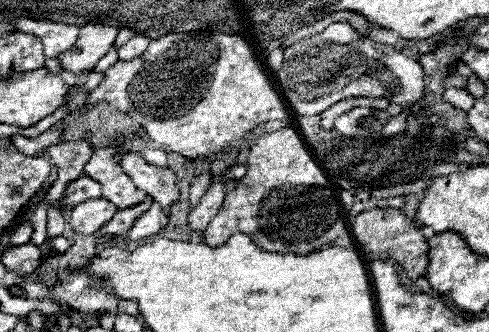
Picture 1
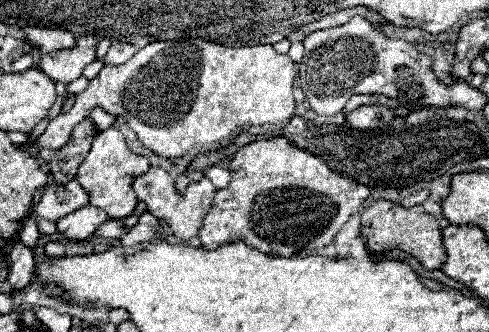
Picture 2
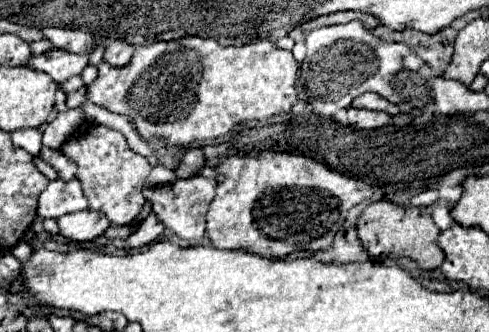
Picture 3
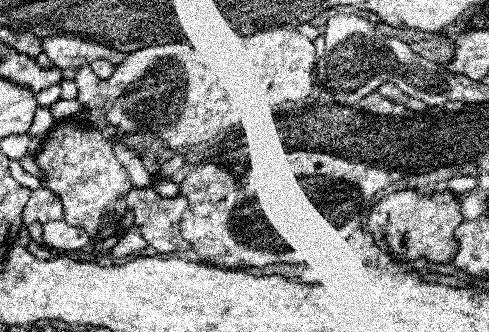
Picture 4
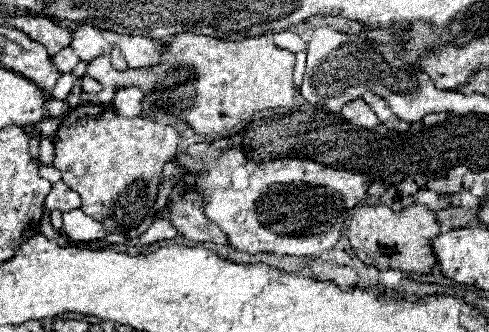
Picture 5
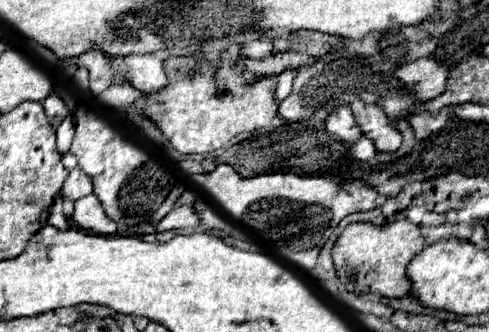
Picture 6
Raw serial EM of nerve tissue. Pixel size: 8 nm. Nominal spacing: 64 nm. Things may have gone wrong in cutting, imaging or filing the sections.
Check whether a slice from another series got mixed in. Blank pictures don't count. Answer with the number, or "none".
none

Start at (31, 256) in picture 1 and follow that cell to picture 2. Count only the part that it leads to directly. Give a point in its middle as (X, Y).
(21, 258)

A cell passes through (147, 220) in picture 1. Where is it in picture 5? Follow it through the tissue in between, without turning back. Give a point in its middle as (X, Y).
(162, 229)

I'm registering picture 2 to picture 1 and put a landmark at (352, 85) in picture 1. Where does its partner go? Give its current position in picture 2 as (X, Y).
(367, 78)

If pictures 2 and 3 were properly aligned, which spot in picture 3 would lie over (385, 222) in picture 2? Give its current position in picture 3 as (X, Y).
(385, 222)

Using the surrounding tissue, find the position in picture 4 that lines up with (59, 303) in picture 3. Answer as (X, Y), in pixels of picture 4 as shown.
(42, 312)

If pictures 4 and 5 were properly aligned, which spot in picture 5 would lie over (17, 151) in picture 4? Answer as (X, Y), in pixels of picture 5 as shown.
(37, 141)

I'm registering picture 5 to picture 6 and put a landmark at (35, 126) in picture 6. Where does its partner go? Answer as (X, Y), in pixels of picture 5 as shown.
(17, 144)

